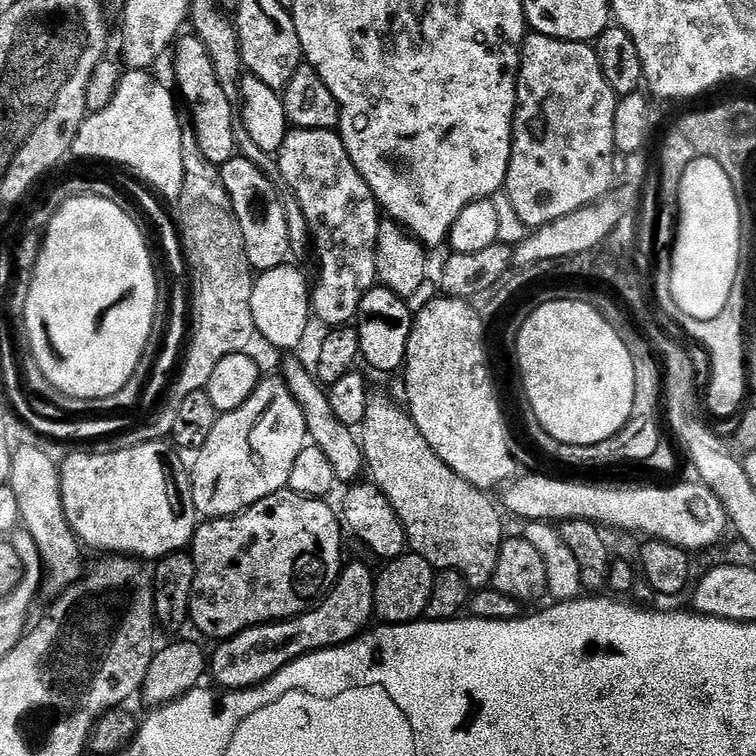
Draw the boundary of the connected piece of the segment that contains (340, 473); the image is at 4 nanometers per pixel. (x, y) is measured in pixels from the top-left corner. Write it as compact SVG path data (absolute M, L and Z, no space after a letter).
M288 360L284 364L282 379L286 382L290 394L294 394L294 402L298 402L298 406L302 410L302 418L306 418L309 441L315 447L320 448L322 454L326 454L326 458L330 458L330 466L334 466L337 481L359 481L361 479L360 471L363 473L366 465L364 451L360 448L357 433L342 422L338 422L338 416L334 414L334 408L330 406L330 398L325 385L316 379L313 369L309 365L307 368L300 360Z

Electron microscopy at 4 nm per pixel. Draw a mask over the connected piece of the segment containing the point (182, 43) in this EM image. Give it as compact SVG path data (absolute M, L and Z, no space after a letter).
M195 34L181 35L175 41L175 52L176 61L172 64L173 70L176 71L175 87L178 92L180 87L179 95L182 100L184 95L185 102L192 107L191 127L195 131L200 153L211 164L217 166L230 162L238 155L232 125L234 105L228 101L226 94L222 94L222 86L218 86L218 78L214 78L214 66L210 62L210 54L206 54L206 46L202 46L202 42Z

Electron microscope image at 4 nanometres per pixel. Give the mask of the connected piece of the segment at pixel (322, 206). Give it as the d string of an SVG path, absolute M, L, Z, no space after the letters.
M289 131L278 159L280 179L302 206L312 234L314 256L316 252L320 259L320 284L313 283L310 288L312 315L328 328L351 325L357 319L363 296L377 283L376 243L382 209L362 174L358 174L339 131Z

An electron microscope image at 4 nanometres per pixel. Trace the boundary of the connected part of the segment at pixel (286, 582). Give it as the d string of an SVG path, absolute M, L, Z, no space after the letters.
M290 491L275 492L266 498L262 498L254 506L250 506L238 516L223 516L220 520L205 519L197 527L196 534L192 538L190 551L196 563L196 577L194 578L194 590L190 598L191 627L196 627L204 636L213 636L213 641L228 640L234 634L238 634L247 628L253 628L255 624L270 624L274 620L289 620L292 616L300 616L307 612L336 585L336 579L340 576L342 559L340 560L340 528L342 532L342 520L334 509L323 499L311 500L308 496L299 496Z

